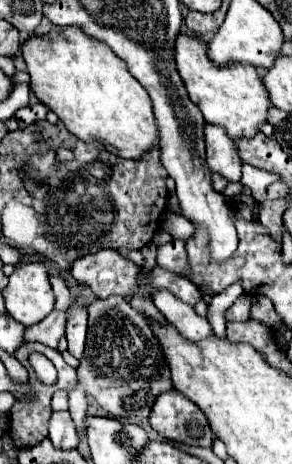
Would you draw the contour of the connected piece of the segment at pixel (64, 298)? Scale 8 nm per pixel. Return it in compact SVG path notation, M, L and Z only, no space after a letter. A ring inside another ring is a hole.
M52 276L50 284L52 284L52 290L56 294L56 308L58 310L66 310L72 304L72 294L70 294L66 282L60 276Z

